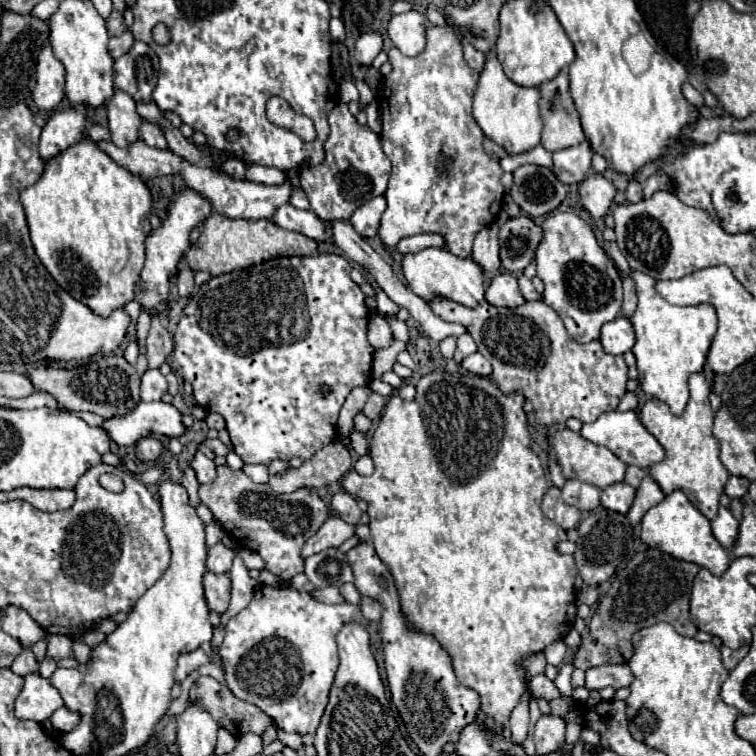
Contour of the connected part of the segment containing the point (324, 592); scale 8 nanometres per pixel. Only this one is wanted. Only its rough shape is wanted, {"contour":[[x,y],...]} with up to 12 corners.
{"contour":[[338,587],[314,589],[312,597],[322,603],[342,603]]}

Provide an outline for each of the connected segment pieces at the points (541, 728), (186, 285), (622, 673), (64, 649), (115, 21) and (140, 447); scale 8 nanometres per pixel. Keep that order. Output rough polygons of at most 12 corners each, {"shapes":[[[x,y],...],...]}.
{"shapes":[[[542,715],[536,721],[536,753],[560,751],[564,719]],[[190,267],[178,271],[178,293],[190,297],[194,291],[194,271]],[[600,665],[586,671],[586,689],[628,687],[628,665]],[[48,635],[48,655],[56,661],[72,657],[72,639]],[[112,11],[106,19],[108,35],[116,37],[126,31],[122,13]],[[142,437],[136,445],[140,461],[158,461],[162,443],[158,439]]]}

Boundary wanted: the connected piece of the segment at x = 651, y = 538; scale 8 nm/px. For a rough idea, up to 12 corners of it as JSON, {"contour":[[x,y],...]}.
{"contour":[[682,491],[644,515],[640,537],[714,575],[730,555]]}

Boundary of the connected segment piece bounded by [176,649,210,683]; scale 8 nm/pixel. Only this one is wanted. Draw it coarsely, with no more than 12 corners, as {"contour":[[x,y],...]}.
{"contour":[[202,649],[178,657],[176,681],[182,683],[192,671],[208,663]]}

